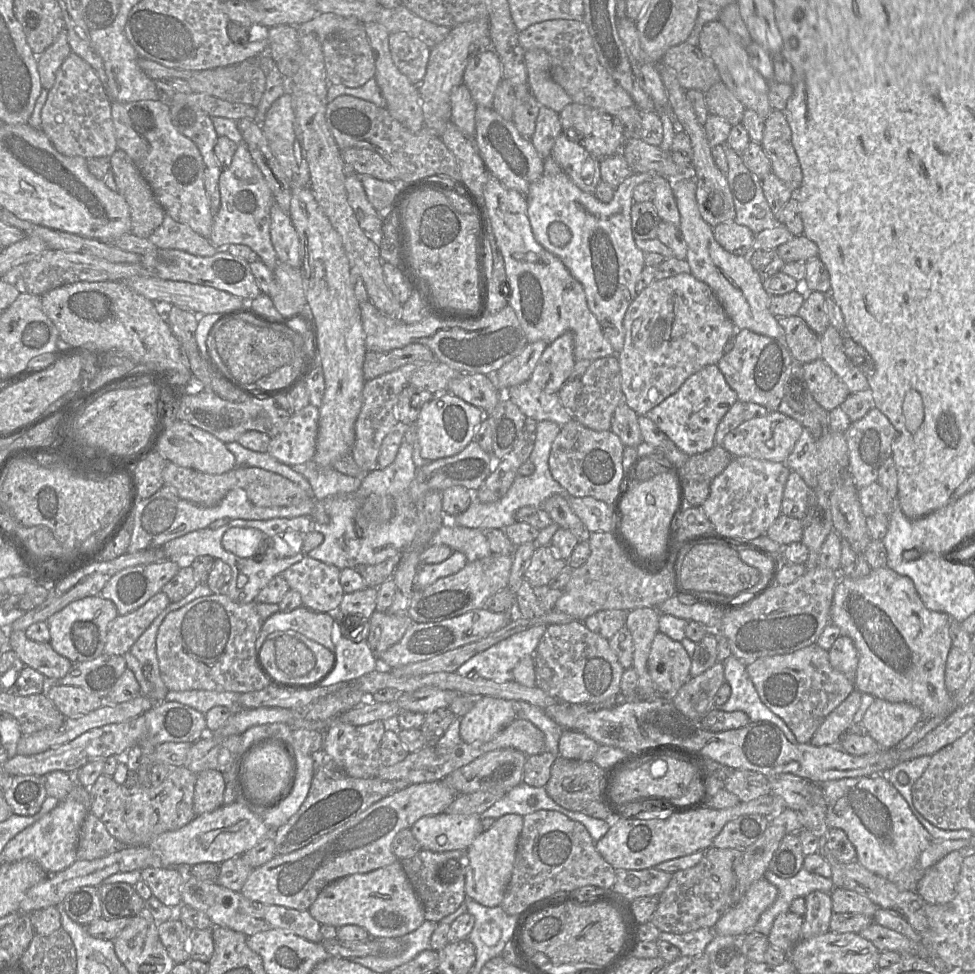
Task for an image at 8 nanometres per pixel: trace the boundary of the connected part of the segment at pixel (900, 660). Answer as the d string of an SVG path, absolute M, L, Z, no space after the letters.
M887 566L871 569L867 576L859 579L840 575L831 608L831 623L840 629L841 635L852 639L858 651L855 688L889 702L915 705L924 717L948 716L955 708L954 695L945 685L946 662L953 647L950 636L952 620L948 614L928 609L913 581Z

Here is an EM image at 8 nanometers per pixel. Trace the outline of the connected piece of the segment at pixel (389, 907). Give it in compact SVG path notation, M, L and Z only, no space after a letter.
M398 859L385 867L367 873L351 874L333 881L319 893L308 911L320 924L336 928L348 924L361 926L372 938L401 937L416 930L425 921L423 906Z

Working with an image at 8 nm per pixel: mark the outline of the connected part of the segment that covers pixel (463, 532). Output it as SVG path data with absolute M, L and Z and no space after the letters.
M444 526L430 539L430 545L447 545L463 553L468 562L492 555L485 531L461 526Z

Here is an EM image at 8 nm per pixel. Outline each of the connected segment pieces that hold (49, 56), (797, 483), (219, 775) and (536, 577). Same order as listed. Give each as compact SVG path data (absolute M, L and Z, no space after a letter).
M64 28L55 41L37 56L37 68L42 88L51 89L64 60L72 52L68 42L68 35Z
M791 471L783 492L782 514L802 520L806 514L810 489L798 473Z
M205 770L197 775L194 788L193 808L195 815L212 812L223 804L226 787L224 773L218 770Z
M549 546L539 547L535 550L523 579L533 588L546 586L566 565L567 561L558 557Z

